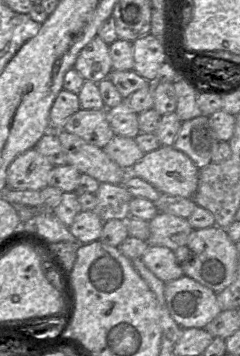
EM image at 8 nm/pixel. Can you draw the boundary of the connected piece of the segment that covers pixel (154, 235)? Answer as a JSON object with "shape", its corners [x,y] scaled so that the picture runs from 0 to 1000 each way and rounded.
{"shape":[[[667,596],[621,621],[621,632],[625,663],[608,680],[717,705],[775,685],[808,649],[783,615]]]}

